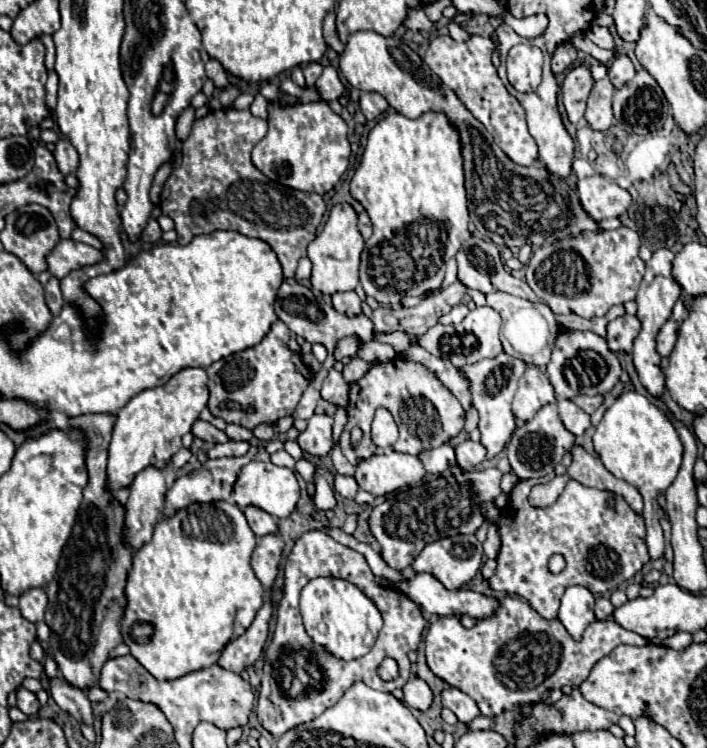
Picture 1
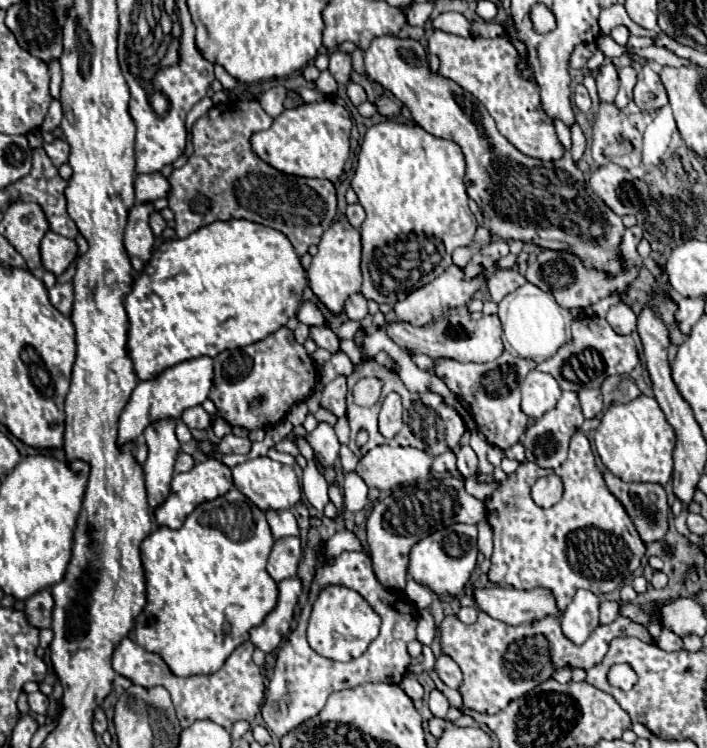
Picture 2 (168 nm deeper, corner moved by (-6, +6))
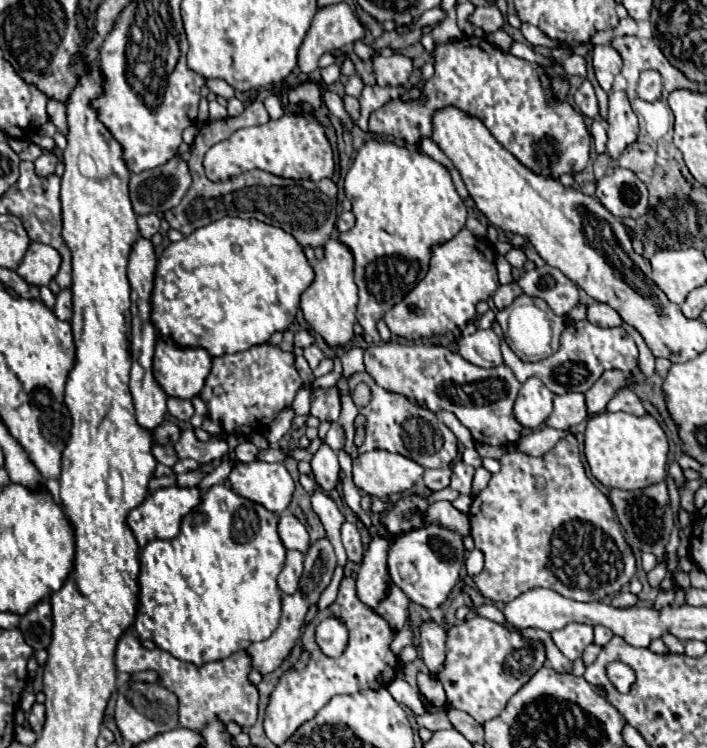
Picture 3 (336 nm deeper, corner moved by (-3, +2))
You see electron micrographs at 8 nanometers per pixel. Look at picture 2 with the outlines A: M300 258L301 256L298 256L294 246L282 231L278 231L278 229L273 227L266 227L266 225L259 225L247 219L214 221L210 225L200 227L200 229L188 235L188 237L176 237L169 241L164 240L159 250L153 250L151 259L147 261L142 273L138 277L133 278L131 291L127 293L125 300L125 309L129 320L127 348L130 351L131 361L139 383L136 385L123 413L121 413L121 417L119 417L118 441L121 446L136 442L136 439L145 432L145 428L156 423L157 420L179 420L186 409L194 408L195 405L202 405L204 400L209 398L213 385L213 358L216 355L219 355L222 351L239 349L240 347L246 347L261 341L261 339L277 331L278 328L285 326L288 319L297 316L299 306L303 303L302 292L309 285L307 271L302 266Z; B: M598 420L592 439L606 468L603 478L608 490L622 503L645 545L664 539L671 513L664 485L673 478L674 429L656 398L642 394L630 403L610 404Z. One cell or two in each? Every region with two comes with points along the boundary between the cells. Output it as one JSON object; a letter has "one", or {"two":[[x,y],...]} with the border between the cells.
{"A":{"two":[[212,358],[206,355],[188,358],[164,368],[150,378],[139,380]]},"B":{"two":[[606,470],[609,470],[625,481],[658,482],[663,486]]}}

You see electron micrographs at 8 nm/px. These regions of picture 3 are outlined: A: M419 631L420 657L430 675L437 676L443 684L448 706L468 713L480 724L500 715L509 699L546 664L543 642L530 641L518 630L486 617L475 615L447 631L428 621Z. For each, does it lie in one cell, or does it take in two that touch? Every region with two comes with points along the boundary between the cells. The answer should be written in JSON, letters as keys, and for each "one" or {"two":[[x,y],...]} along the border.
{"A":{"two":[[446,631],[444,666],[435,675]]}}

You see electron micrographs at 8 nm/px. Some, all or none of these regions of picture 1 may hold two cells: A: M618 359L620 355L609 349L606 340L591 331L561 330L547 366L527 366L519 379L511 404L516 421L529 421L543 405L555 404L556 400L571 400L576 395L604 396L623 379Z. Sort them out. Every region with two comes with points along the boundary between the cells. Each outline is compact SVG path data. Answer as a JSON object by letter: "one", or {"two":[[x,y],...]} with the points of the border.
{"A":{"two":[[544,369],[554,389],[554,397],[556,399]]}}

